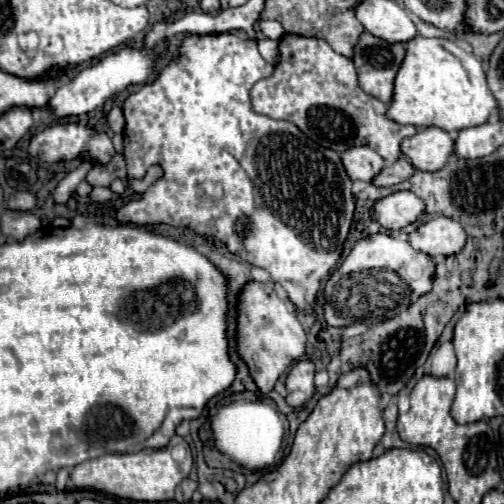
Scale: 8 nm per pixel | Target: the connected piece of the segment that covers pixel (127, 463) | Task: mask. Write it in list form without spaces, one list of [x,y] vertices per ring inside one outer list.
[[[174,435],[170,445],[162,449],[144,449],[140,453],[108,453],[88,459],[72,469],[70,479],[78,489],[102,491],[132,501],[170,501],[174,499],[176,485],[190,475],[192,463],[192,451],[188,443]]]

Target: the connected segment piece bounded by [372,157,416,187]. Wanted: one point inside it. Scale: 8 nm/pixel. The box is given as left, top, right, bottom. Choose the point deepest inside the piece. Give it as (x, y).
(399, 171)

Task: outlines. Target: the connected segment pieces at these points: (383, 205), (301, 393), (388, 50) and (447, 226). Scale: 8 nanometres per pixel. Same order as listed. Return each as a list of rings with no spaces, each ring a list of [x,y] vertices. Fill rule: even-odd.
[[[412,191],[392,193],[374,205],[374,215],[384,229],[404,229],[426,213],[426,203]]]
[[[308,359],[298,361],[292,367],[292,371],[286,377],[286,391],[288,391],[286,401],[290,407],[298,409],[314,395],[314,375],[316,375],[316,367]]]
[[[362,33],[352,57],[360,87],[388,105],[394,95],[394,79],[404,55],[404,45],[388,45],[370,33]]]
[[[434,217],[410,233],[412,245],[428,255],[456,255],[466,245],[464,227],[450,217]]]

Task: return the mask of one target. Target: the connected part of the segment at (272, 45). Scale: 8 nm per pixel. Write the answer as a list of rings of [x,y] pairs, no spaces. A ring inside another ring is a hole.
[[[260,39],[258,41],[258,51],[260,55],[264,57],[264,61],[268,61],[270,65],[276,65],[278,63],[278,41],[272,41],[272,39]]]

